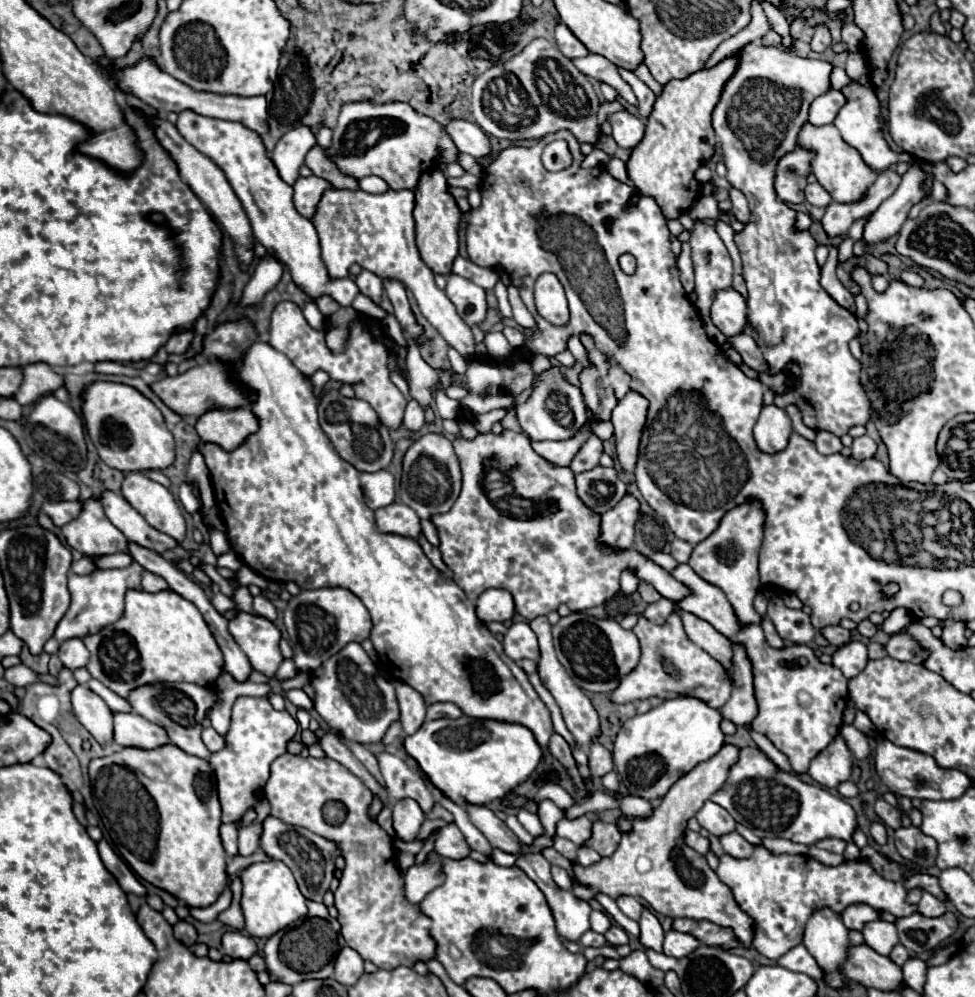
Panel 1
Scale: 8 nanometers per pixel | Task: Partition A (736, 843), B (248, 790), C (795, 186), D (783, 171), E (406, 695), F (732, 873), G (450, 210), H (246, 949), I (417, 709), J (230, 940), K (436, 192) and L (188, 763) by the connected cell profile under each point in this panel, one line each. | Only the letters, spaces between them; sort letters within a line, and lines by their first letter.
A
B
C D
E I
F
G K
H J
L

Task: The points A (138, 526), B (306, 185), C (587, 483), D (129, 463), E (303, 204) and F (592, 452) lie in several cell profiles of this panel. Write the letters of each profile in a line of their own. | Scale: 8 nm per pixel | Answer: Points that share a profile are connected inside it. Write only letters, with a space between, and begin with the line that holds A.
A
B E
C
D
F

